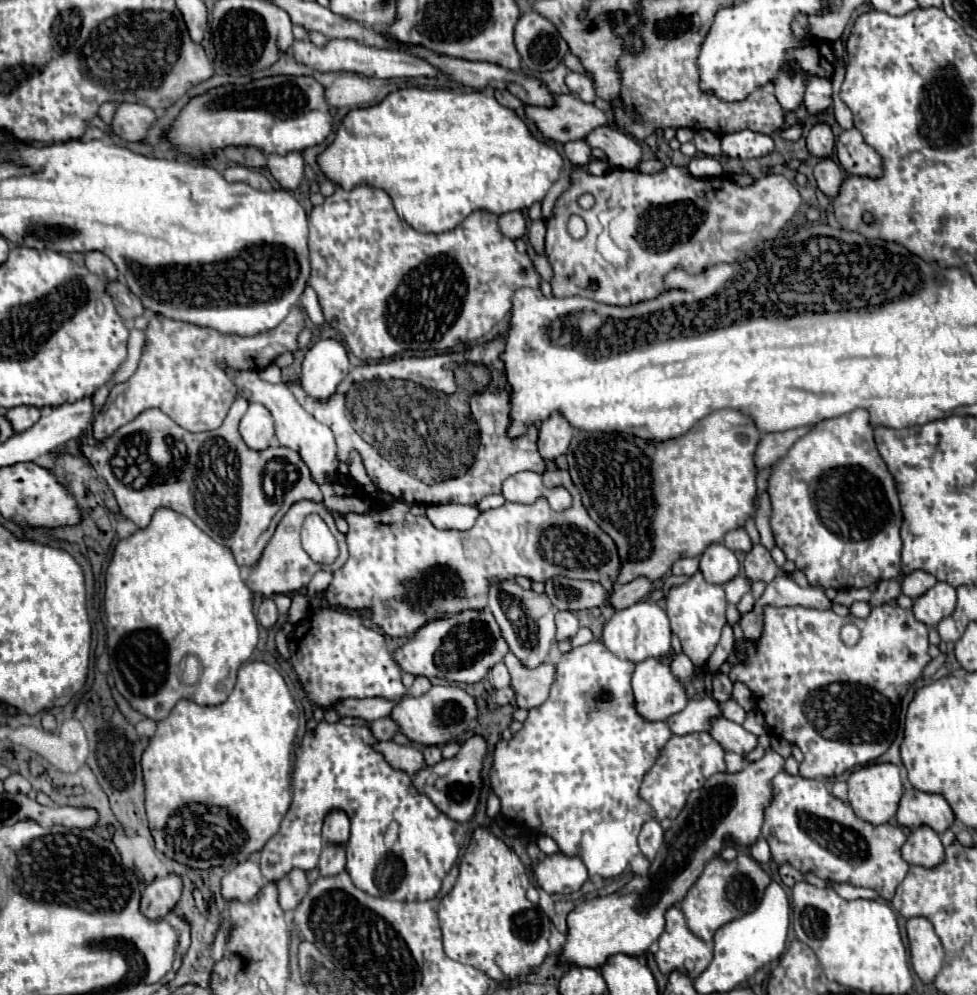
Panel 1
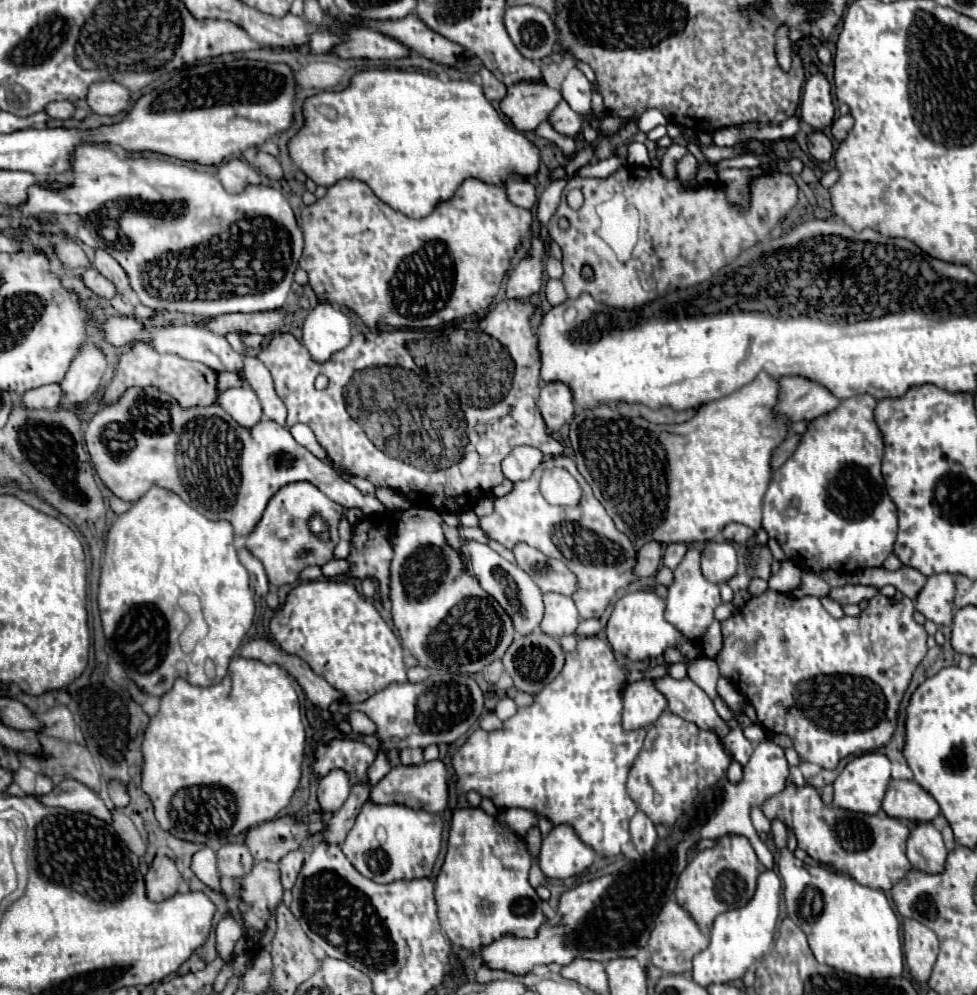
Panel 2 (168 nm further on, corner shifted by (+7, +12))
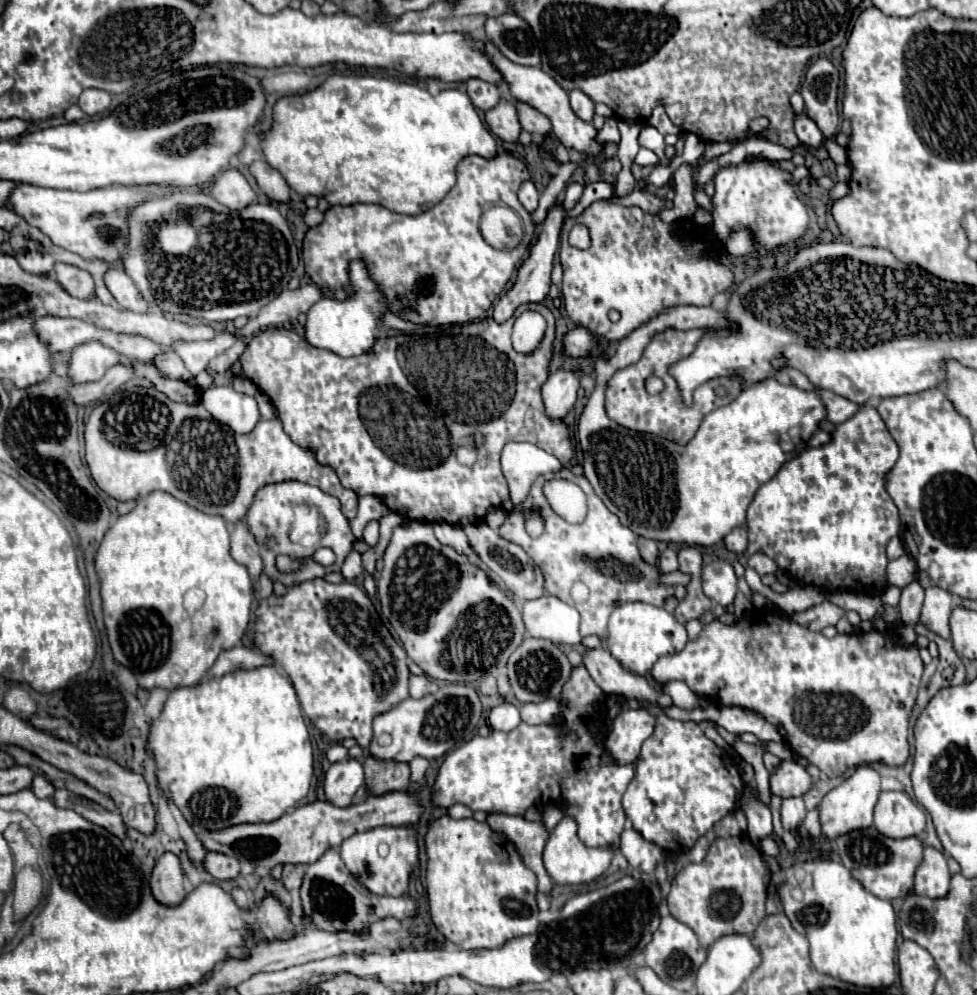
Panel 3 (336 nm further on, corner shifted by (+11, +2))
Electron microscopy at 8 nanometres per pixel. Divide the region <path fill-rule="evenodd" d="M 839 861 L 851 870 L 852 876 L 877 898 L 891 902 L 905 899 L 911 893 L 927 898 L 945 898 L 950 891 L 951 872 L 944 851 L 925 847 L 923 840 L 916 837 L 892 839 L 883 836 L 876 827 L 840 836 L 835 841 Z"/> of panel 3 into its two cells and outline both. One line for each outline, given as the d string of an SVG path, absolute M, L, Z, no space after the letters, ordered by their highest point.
M870 827L840 836L835 842L839 861L842 861L842 864L851 870L852 876L877 898L896 902L894 898L901 901L913 893L916 870L923 861L925 844L922 839L887 838L880 834L876 827Z
M924 847L923 861L915 874L913 893L927 898L945 898L950 891L951 872L944 851Z

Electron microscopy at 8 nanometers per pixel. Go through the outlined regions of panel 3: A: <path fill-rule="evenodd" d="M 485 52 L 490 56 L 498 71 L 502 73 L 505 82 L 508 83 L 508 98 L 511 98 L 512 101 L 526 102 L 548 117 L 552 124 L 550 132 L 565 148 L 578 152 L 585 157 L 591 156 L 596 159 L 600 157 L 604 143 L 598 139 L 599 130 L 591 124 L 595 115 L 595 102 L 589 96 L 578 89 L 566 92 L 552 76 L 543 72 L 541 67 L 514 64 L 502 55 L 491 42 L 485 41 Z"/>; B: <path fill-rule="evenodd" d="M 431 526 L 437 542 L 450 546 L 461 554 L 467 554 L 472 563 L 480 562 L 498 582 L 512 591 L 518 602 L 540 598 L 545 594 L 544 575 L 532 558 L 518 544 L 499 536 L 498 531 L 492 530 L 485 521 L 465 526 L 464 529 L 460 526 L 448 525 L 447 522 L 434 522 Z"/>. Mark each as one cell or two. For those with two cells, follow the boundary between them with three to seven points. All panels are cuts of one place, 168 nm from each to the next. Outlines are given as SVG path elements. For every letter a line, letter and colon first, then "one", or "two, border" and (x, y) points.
A: two, border (569, 92), (567, 96), (571, 109), (581, 119), (590, 123)
B: two, border (463, 529), (464, 536), (479, 561)

